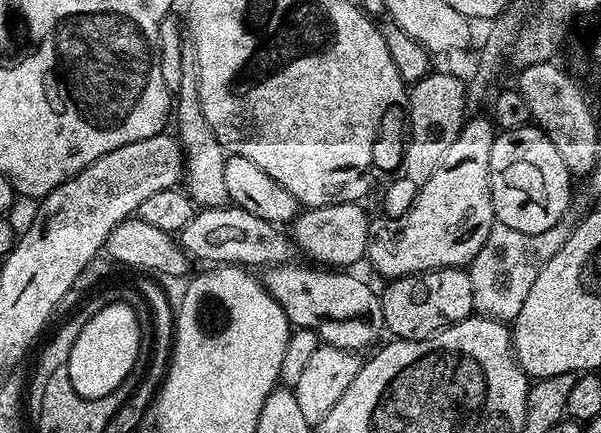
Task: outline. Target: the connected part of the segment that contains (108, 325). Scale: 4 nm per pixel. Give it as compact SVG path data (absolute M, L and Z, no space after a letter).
M104 303L103 308L97 310L97 314L87 317L85 326L81 330L81 334L77 334L73 346L67 352L65 361L73 390L80 398L83 400L105 398L105 394L113 394L113 390L117 390L117 386L121 386L121 382L125 382L125 378L135 370L140 345L139 335L137 314L134 313L131 306L125 303Z

